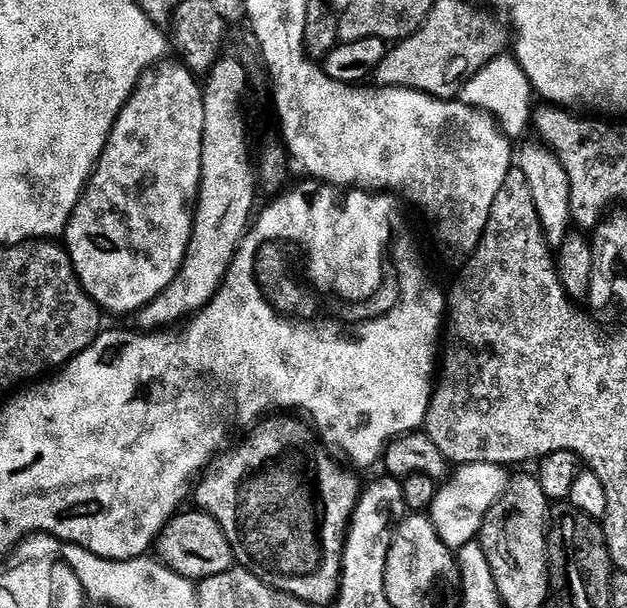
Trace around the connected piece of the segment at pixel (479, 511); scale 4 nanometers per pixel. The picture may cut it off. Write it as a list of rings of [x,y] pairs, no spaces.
[[[497,464],[462,465],[457,481],[453,480],[438,487],[435,502],[431,505],[429,517],[434,522],[443,542],[452,548],[467,546],[480,537],[483,521],[491,510],[503,499],[509,485],[508,471]]]

